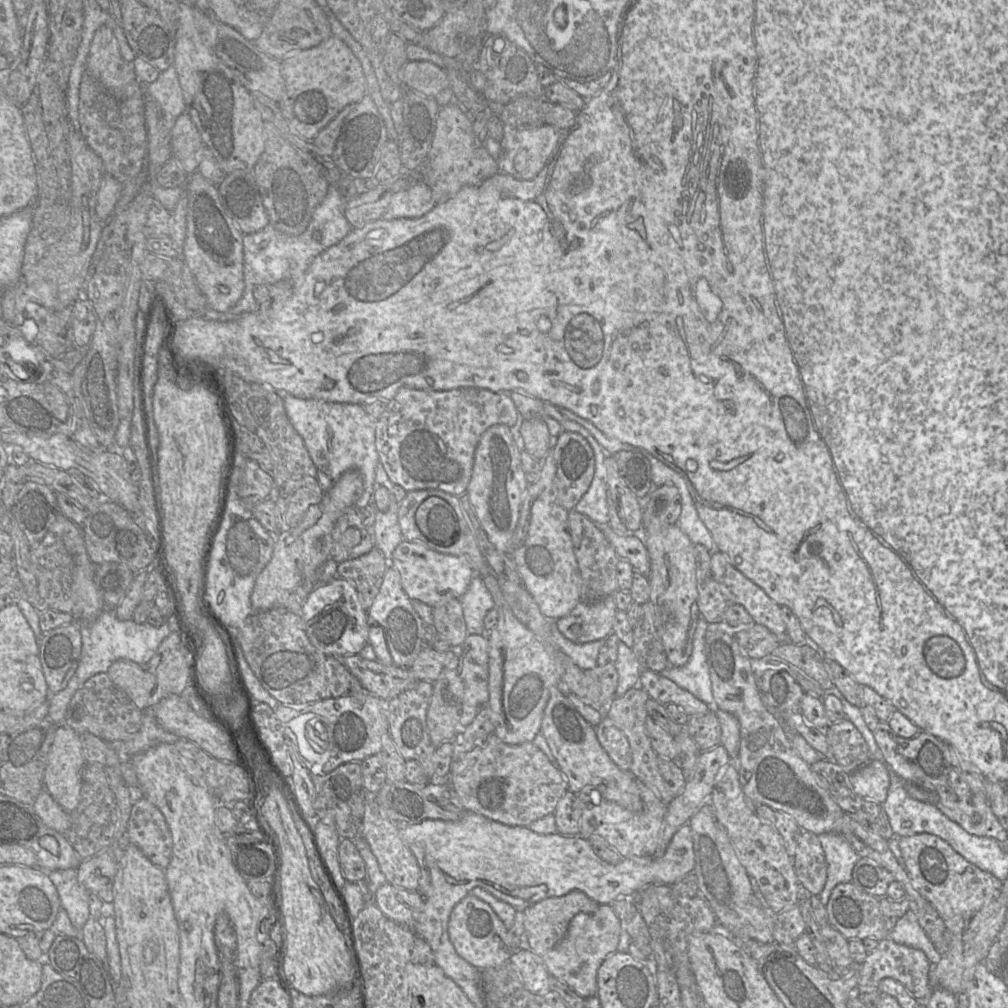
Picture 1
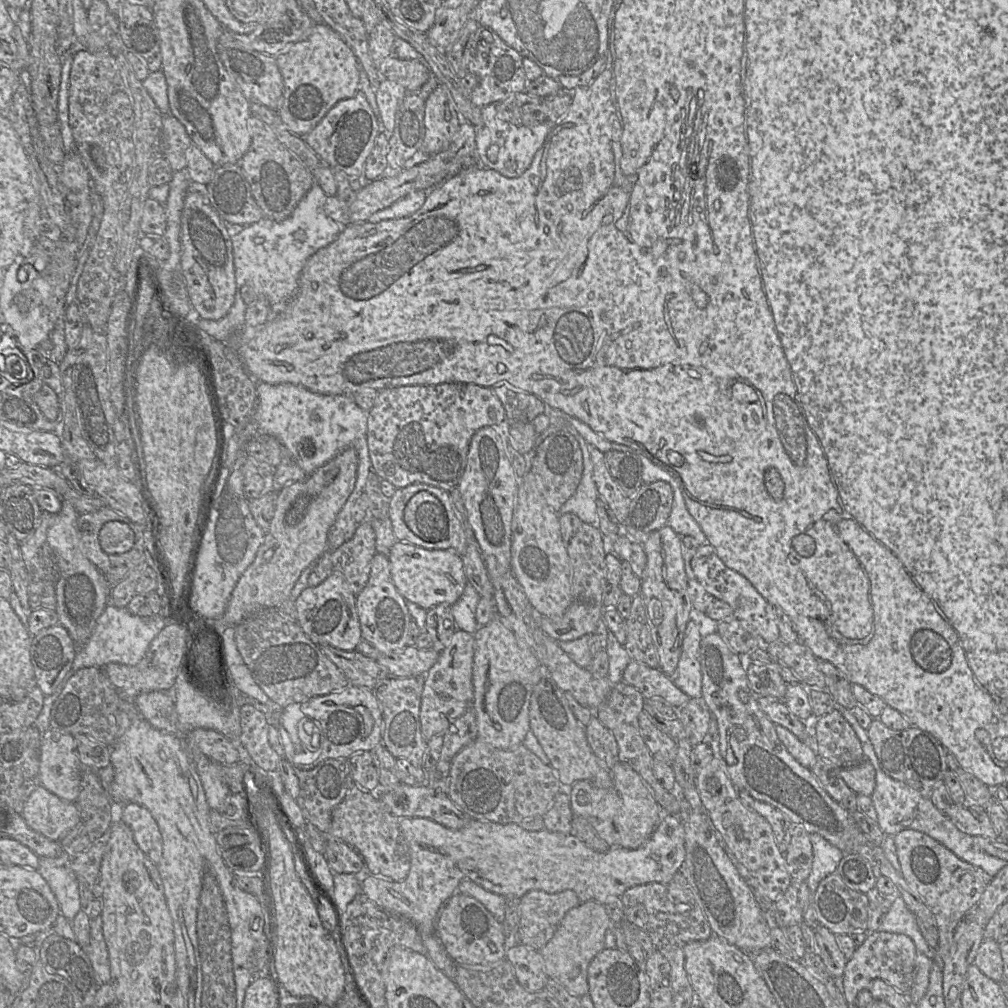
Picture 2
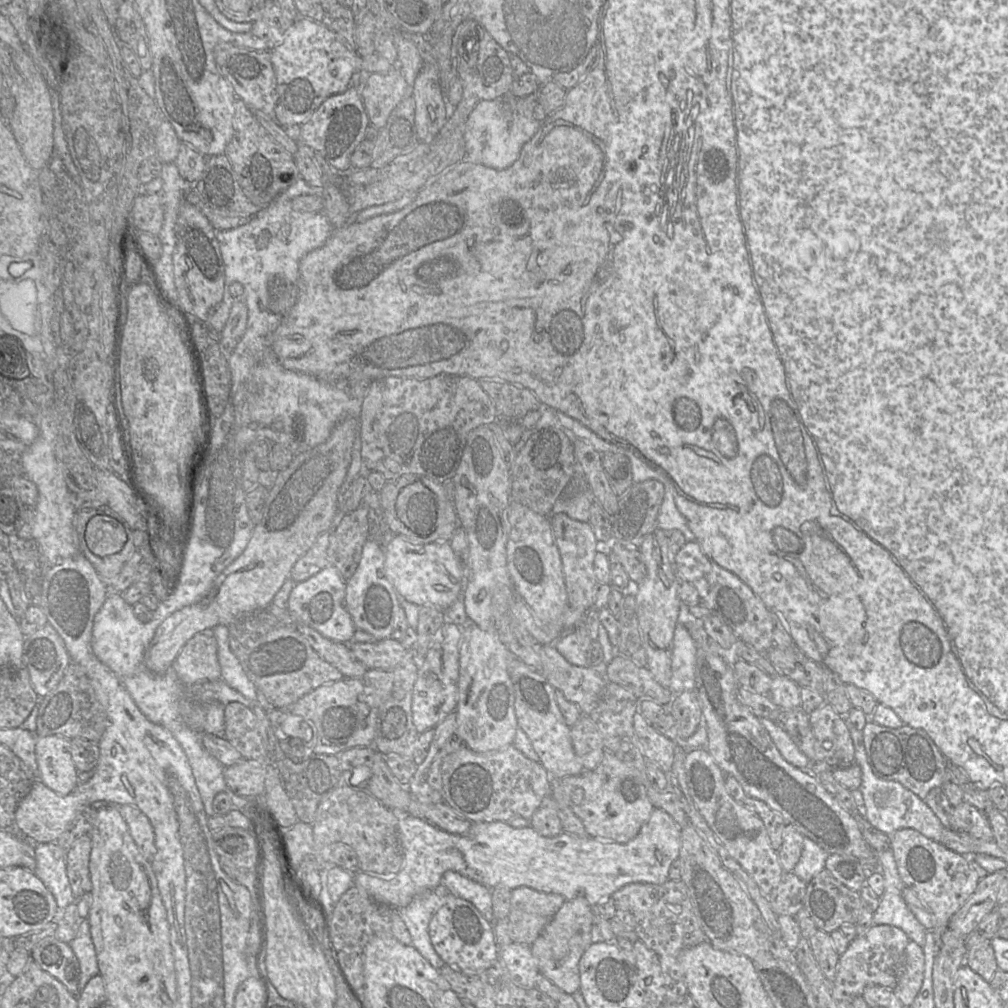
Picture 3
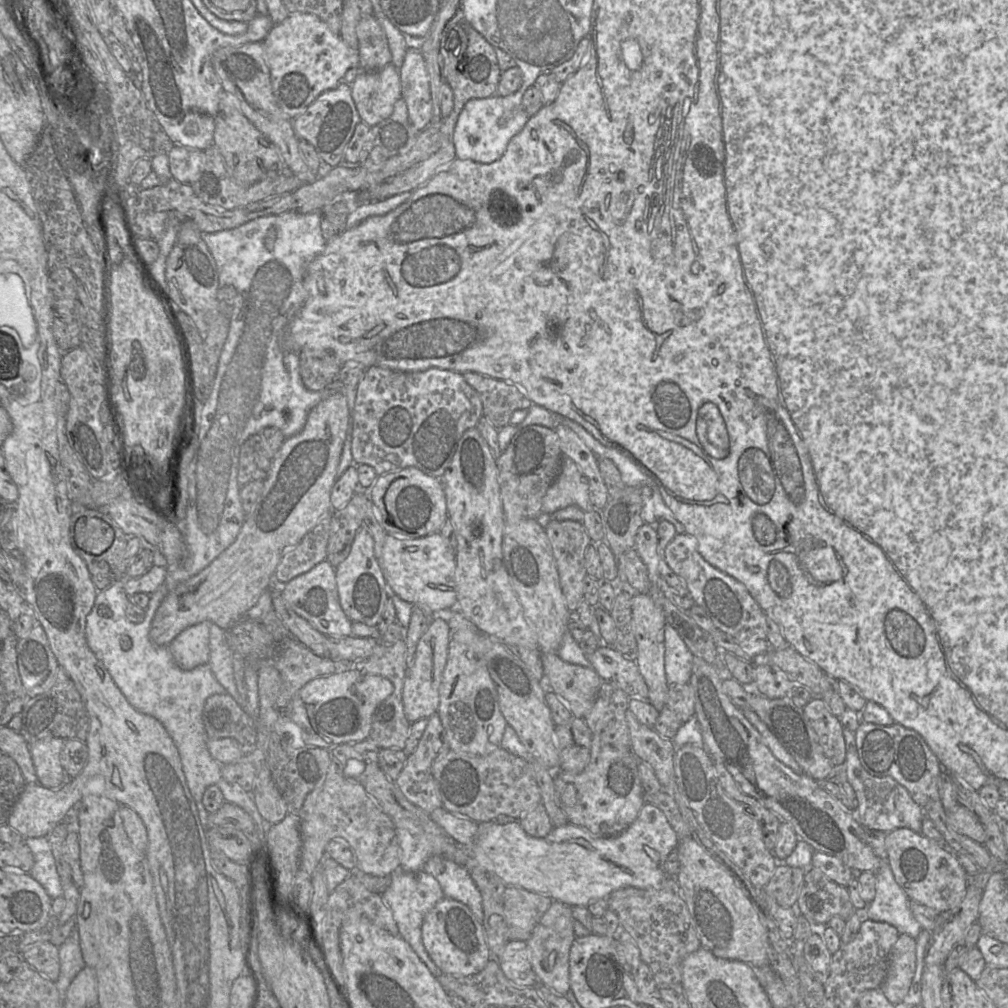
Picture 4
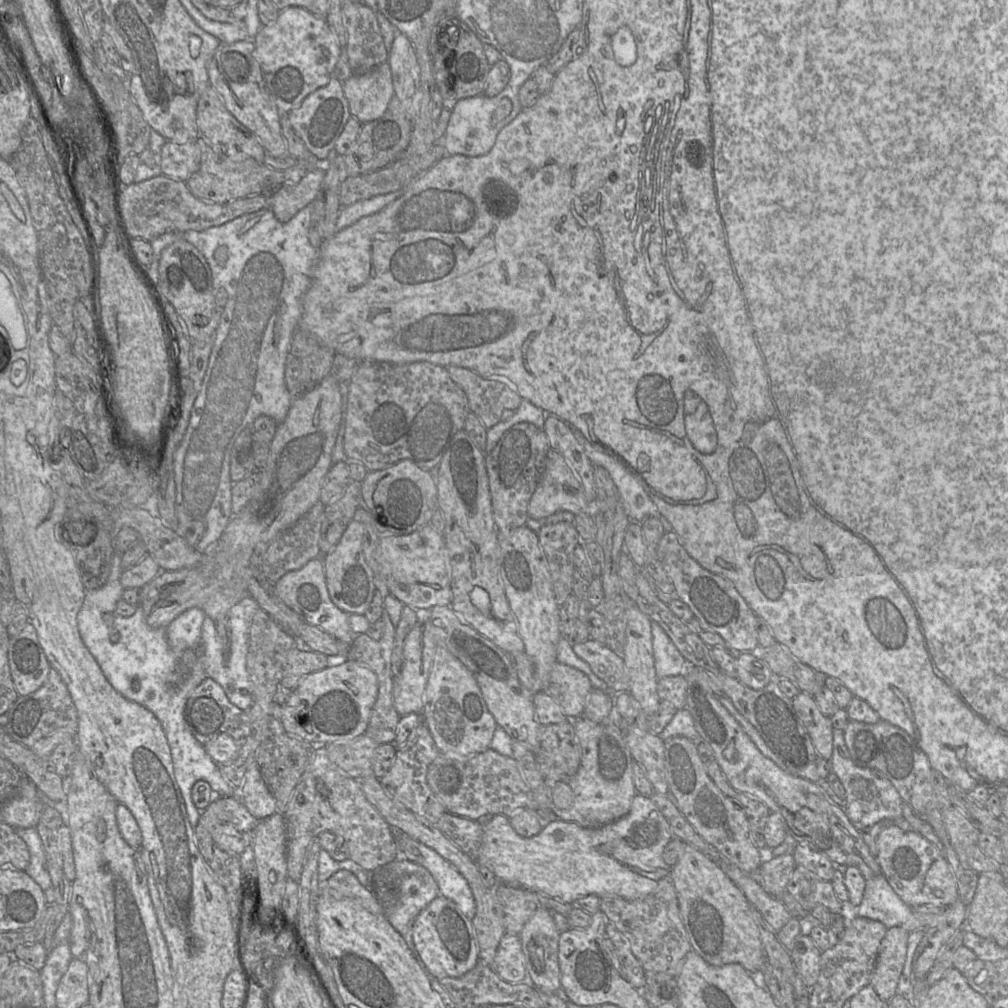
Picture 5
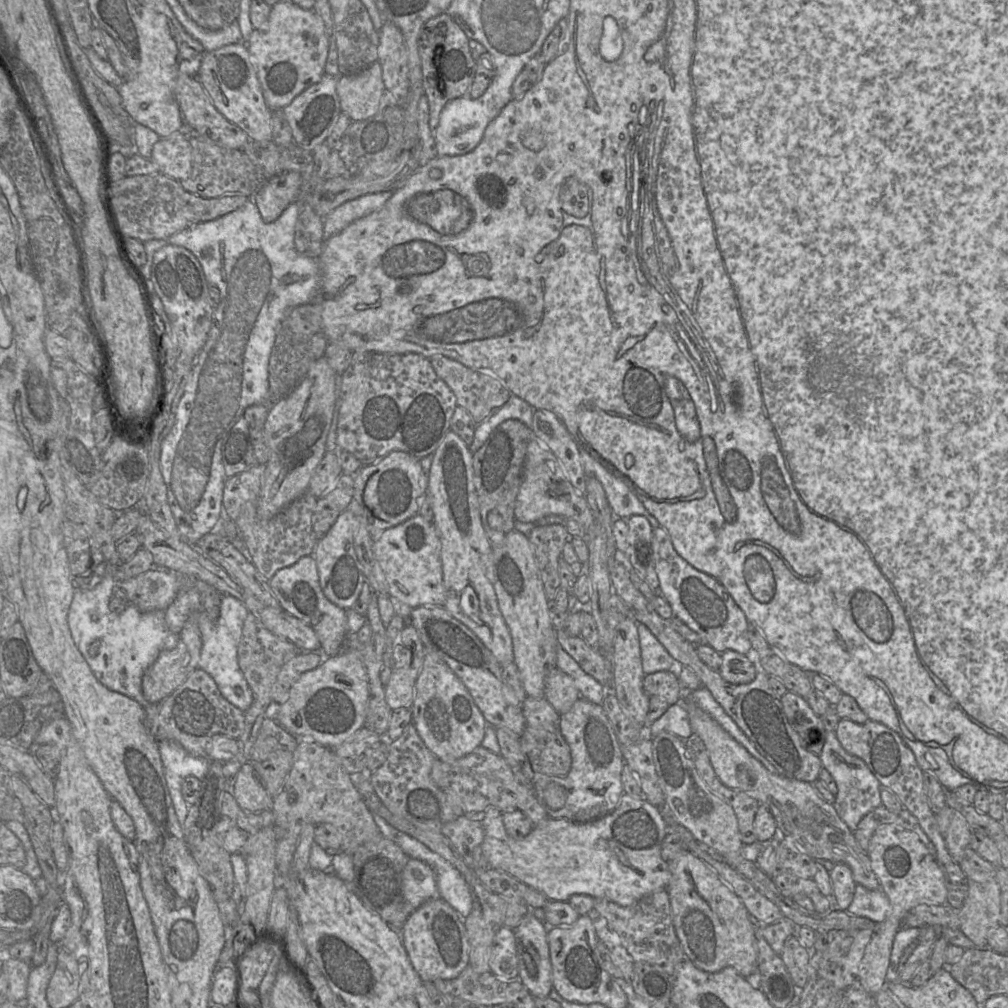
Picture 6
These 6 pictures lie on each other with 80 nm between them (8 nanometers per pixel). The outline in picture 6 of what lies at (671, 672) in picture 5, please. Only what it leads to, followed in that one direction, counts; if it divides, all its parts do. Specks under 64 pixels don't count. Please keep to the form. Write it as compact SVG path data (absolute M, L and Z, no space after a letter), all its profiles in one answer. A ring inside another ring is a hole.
M638 624L638 636L644 673L670 671L676 660L645 625Z

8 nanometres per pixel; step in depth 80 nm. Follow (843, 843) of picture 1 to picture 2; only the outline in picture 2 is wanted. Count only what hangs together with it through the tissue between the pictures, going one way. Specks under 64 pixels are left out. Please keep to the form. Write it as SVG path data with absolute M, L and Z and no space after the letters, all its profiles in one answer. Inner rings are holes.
M818 834L809 835L813 849L813 862L806 884L813 893L823 878L836 872L845 853Z

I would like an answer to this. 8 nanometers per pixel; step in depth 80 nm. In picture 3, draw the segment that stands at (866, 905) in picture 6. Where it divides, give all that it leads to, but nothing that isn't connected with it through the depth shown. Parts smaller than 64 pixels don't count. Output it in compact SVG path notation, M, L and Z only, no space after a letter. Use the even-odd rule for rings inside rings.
M887 848L878 853L877 858L878 868L885 880L885 891L873 914L873 924L898 927L910 940L922 947L926 930L903 899L902 890L905 885L899 877L893 851Z

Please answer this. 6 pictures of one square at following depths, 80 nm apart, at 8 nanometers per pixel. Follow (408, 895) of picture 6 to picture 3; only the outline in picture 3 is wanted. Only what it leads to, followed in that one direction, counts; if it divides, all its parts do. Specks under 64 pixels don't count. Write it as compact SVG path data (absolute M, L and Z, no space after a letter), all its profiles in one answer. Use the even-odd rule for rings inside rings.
M441 884L430 891L417 895L407 906L398 909L410 933L412 946L436 970L440 970L446 964L431 943L429 924L435 913L451 900L451 897L453 895Z

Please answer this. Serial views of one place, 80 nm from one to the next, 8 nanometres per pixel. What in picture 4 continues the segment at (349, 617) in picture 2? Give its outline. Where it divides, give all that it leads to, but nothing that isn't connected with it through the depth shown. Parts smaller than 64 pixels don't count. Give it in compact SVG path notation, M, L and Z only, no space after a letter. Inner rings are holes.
M322 561L310 571L284 583L280 593L285 603L319 632L335 637L352 635L352 621L340 605L336 572L329 561Z

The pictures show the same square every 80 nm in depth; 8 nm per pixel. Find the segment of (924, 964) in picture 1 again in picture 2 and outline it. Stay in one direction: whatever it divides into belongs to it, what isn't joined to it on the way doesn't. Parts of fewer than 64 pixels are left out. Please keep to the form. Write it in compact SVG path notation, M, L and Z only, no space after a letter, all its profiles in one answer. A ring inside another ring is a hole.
M877 930L870 932L864 942L857 946L854 954L847 960L841 978L843 995L849 1006L854 1006L857 995L868 990L875 979L882 979L903 994L908 994L916 976L916 957L918 951L911 938L904 934Z

